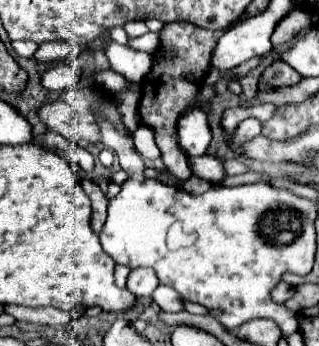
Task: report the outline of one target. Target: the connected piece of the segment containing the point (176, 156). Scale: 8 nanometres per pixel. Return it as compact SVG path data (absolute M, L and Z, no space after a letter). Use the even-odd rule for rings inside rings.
M173 22L163 28L161 36L161 54L155 58L155 66L149 72L149 76L143 80L143 96L139 104L139 116L141 120L153 128L157 146L161 148L163 154L163 164L167 172L179 180L187 180L191 176L189 162L185 160L185 152L177 144L177 118L193 106L193 98L203 82L203 76L207 74L205 70L209 68L209 56L213 52L213 46L217 44L221 32L211 32L197 28L189 22ZM173 82L187 82L187 86L173 86Z

